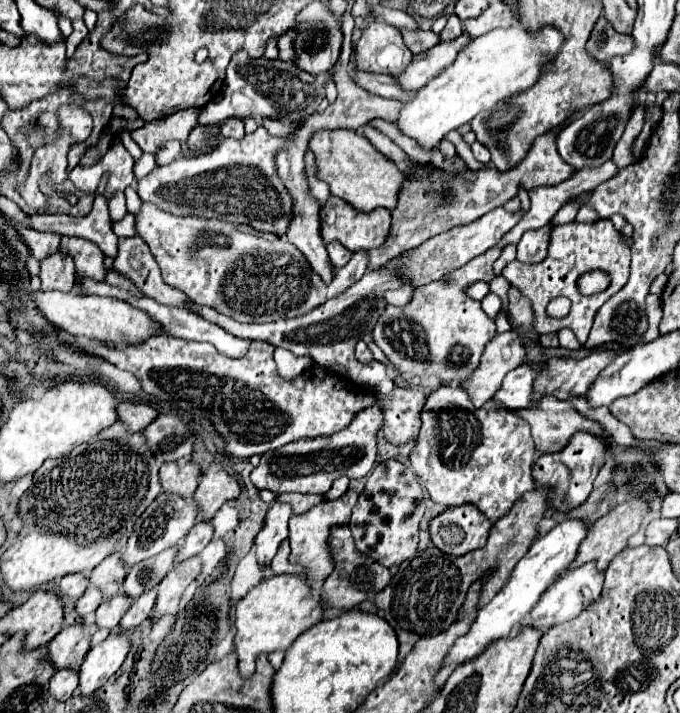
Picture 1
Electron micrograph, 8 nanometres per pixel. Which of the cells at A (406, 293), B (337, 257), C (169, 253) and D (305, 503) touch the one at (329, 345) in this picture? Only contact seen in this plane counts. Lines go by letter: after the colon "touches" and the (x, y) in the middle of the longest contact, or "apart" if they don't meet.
A: touches (388, 290)
B: apart
C: touches (279, 318)
D: apart

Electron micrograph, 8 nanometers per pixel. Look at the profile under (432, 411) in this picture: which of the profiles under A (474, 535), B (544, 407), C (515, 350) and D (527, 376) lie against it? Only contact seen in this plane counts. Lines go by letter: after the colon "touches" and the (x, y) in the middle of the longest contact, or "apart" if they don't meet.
A: touches (475, 507)
B: touches (529, 427)
C: touches (471, 400)
D: touches (501, 408)

